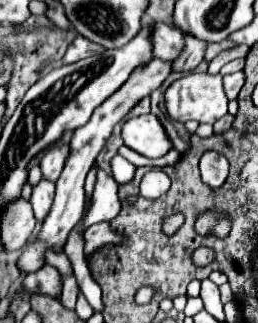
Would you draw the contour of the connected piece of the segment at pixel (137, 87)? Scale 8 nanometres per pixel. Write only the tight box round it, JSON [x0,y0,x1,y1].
[17,57,171,273]

